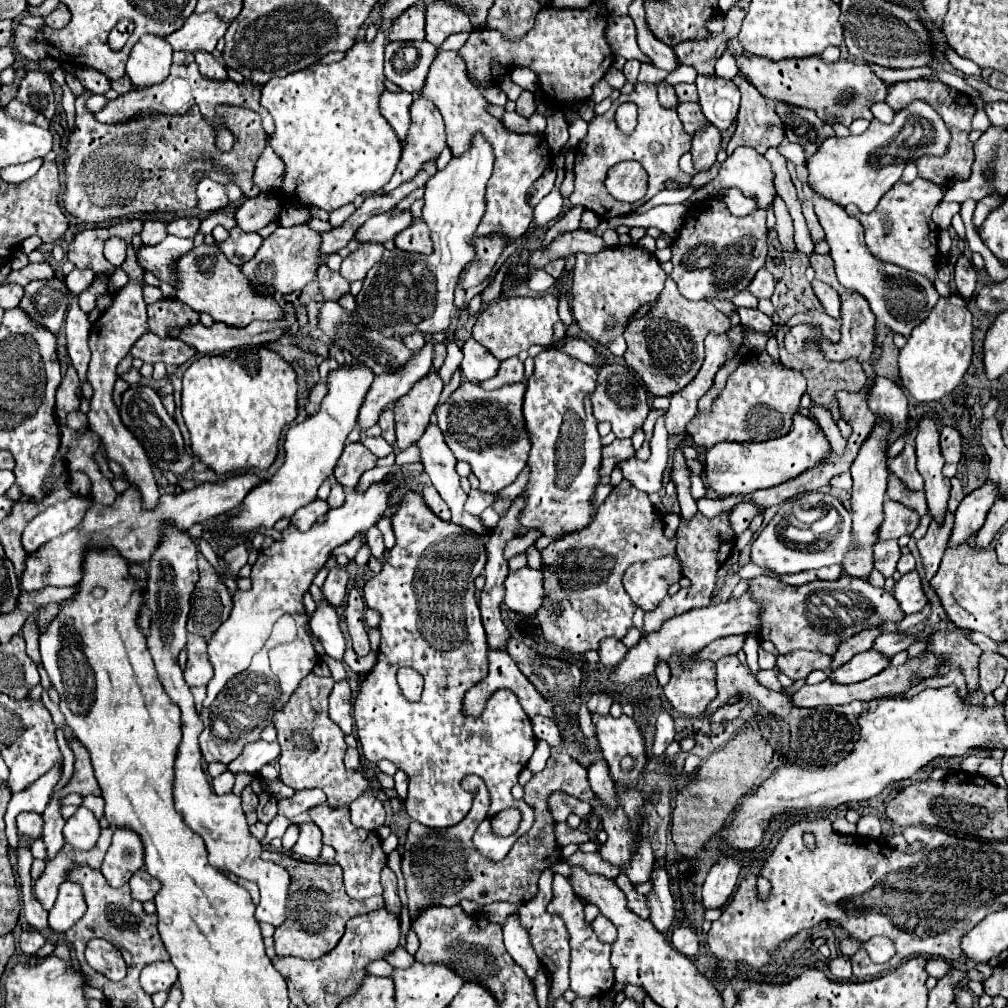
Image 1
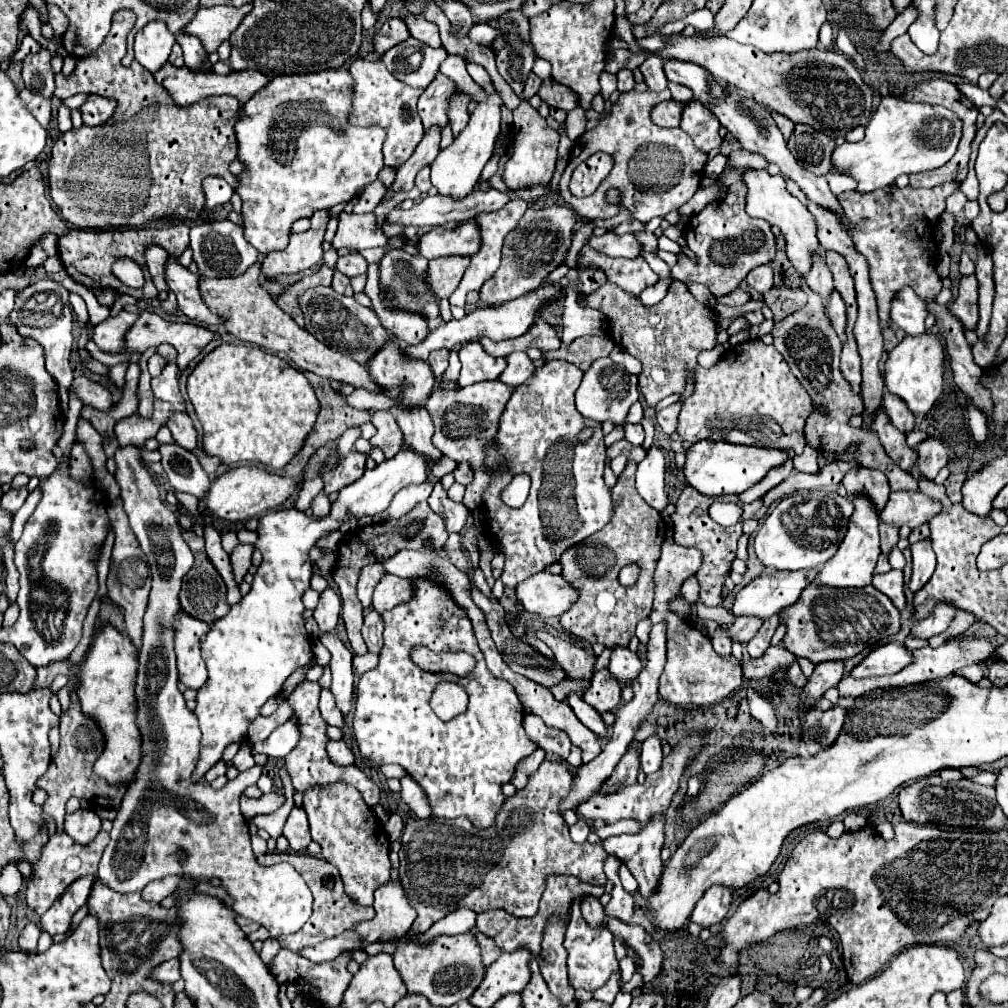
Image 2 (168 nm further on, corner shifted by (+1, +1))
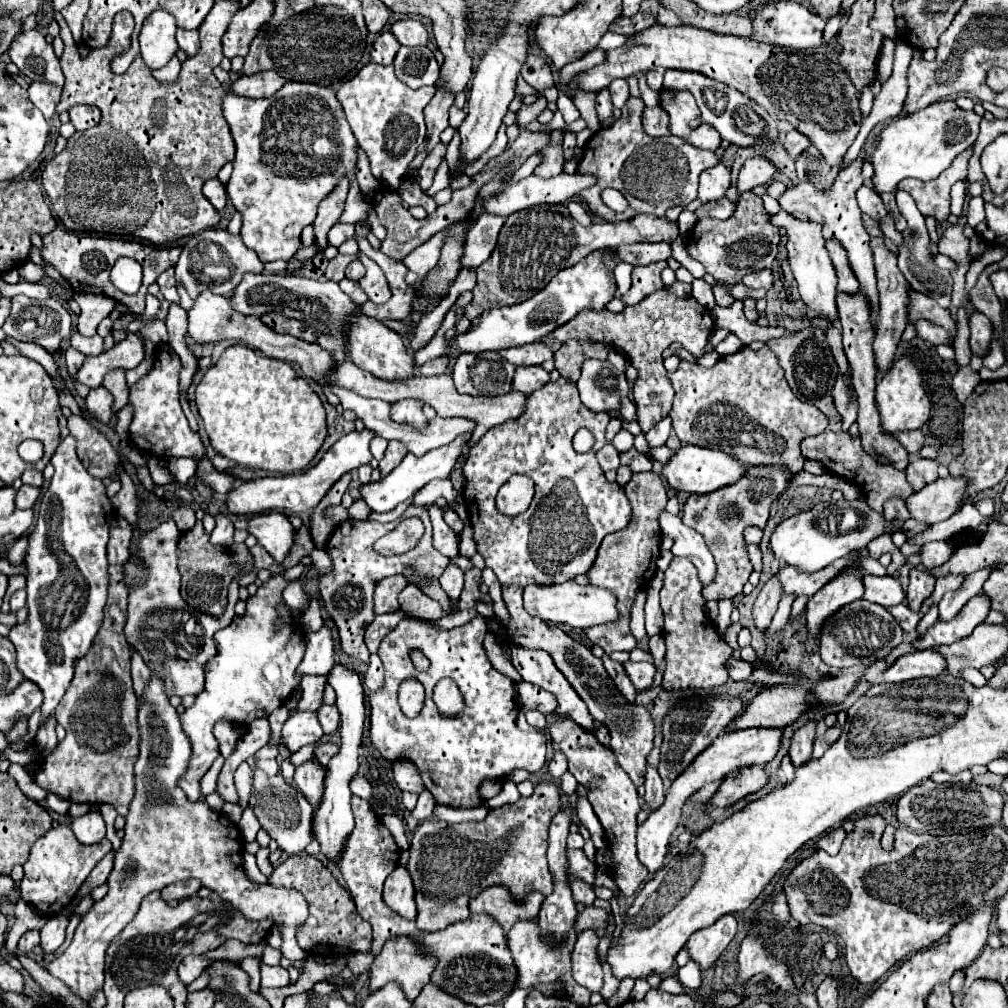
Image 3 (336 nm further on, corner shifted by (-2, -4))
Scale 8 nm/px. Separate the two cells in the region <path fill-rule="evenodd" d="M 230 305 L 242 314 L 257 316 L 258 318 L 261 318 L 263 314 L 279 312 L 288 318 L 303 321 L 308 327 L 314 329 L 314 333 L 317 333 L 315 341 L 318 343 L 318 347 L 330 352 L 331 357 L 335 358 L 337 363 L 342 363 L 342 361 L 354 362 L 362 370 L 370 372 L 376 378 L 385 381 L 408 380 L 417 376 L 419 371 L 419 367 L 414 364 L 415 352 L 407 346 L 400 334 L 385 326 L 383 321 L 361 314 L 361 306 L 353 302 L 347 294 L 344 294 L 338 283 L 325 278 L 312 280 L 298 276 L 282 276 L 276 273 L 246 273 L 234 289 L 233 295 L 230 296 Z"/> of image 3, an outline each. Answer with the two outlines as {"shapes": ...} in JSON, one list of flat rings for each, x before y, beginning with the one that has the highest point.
{"shapes":[[[246,273,239,282,234,293,230,296,232,308,242,314,257,316,261,318,263,314,279,312,305,322,308,327,314,329,315,341,318,347,330,352,331,357,337,363,347,361,349,357,349,321,357,316,361,316,361,306,353,302,347,294,344,294,339,284,325,278,312,280,298,276,282,276,270,273]],[[366,315,357,316,349,321,349,357,347,361,354,362,362,370,382,380,408,380,417,376,419,367,414,361,414,353,400,334,385,326,383,321]]]}

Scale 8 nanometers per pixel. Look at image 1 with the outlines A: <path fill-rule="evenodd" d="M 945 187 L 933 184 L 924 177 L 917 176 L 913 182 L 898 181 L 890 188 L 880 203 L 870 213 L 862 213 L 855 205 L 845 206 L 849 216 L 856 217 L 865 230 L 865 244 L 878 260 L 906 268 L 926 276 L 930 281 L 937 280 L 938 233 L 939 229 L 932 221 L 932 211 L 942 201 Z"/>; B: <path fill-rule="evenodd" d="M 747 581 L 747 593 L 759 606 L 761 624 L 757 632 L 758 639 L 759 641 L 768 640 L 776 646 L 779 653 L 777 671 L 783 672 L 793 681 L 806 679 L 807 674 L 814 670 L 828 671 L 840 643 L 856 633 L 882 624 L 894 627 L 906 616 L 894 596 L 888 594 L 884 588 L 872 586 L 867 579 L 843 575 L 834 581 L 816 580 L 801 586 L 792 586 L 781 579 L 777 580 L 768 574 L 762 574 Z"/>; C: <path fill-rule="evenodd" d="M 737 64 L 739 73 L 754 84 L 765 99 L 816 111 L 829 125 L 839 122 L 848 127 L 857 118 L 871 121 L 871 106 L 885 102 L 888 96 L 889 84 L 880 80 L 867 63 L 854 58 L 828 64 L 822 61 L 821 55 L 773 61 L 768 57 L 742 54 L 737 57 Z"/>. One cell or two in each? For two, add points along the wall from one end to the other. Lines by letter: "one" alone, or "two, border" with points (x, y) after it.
A: one
B: two, border (779, 655), (796, 649), (822, 651), (825, 654), (832, 655)
C: one

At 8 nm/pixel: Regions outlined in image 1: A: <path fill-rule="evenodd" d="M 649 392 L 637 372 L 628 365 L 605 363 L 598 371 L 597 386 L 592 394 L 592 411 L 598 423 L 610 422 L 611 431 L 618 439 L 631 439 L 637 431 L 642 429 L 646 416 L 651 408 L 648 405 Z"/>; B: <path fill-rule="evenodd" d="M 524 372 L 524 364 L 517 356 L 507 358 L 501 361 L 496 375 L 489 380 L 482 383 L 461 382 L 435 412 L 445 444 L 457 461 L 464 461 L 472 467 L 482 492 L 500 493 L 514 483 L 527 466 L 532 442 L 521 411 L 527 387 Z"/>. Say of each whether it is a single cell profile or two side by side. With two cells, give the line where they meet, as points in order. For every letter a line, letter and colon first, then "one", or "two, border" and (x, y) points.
A: one
B: two, border (523, 381), (508, 383), (493, 390), (486, 390), (476, 385)

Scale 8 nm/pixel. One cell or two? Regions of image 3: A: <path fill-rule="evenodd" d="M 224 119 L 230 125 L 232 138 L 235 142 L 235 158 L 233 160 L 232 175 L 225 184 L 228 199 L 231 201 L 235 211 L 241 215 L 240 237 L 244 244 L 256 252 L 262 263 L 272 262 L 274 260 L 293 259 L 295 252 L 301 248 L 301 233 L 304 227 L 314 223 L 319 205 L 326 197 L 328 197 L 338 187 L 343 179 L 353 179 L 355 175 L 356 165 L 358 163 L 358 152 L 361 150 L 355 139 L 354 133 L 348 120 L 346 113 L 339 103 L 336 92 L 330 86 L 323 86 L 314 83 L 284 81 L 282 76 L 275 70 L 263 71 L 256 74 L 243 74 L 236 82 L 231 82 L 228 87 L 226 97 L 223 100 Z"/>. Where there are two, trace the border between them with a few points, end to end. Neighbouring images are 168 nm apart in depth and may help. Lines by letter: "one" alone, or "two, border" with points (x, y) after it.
A: two, border (285, 81), (272, 95), (267, 97), (244, 97), (228, 91)

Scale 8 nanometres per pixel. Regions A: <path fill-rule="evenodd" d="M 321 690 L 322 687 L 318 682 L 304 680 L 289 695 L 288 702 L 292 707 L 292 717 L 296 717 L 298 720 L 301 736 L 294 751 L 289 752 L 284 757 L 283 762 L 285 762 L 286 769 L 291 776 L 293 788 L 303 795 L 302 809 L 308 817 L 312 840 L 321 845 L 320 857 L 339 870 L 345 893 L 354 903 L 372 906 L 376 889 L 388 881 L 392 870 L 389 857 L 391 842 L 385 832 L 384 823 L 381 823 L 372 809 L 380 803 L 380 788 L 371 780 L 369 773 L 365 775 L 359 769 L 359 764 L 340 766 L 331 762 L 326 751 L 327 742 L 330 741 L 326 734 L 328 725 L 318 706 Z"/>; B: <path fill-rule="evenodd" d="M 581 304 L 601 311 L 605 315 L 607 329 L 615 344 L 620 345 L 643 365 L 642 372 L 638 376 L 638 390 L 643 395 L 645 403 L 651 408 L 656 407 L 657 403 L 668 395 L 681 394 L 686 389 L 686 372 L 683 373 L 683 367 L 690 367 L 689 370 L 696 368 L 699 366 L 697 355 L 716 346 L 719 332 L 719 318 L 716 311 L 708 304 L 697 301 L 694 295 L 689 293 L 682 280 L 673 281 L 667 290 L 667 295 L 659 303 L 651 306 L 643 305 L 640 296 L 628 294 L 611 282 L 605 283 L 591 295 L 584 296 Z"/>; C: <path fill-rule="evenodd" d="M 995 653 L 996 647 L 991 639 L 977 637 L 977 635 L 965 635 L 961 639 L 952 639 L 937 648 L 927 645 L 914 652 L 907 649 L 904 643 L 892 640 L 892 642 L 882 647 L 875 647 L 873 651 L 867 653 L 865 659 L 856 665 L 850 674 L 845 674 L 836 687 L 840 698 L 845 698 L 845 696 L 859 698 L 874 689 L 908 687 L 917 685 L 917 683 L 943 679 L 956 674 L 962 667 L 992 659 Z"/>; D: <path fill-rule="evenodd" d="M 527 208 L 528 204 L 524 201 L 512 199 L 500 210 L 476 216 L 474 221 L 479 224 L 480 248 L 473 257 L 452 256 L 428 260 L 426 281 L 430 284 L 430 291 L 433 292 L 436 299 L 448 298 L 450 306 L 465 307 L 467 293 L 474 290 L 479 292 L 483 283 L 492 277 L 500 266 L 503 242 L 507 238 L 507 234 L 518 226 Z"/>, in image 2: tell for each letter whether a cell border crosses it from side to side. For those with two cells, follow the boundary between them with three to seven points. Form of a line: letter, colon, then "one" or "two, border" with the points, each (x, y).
A: two, border (302, 793), (313, 785), (344, 781), (353, 785), (371, 808)
B: one
C: two, border (912, 652), (911, 661), (893, 674), (860, 678), (849, 676)
D: two, border (470, 258), (458, 284), (447, 297)

